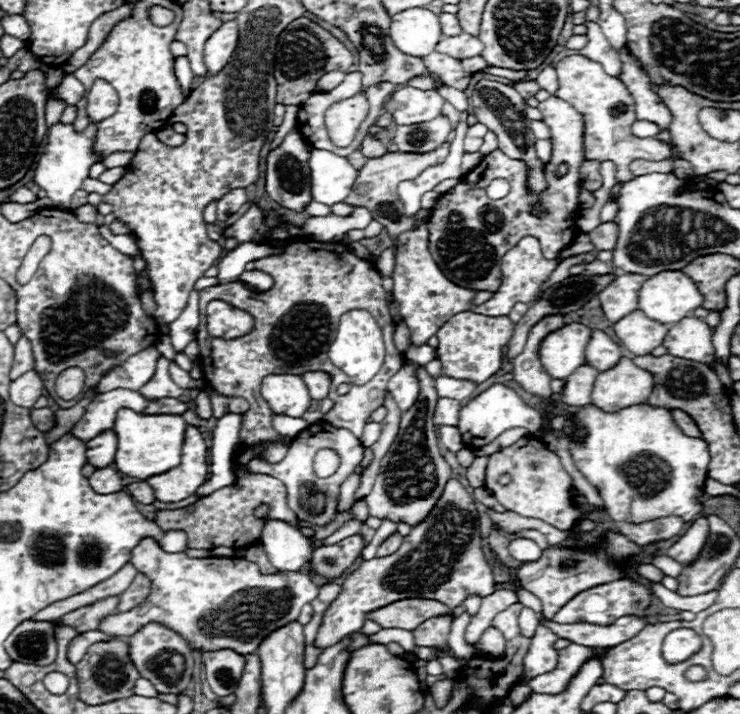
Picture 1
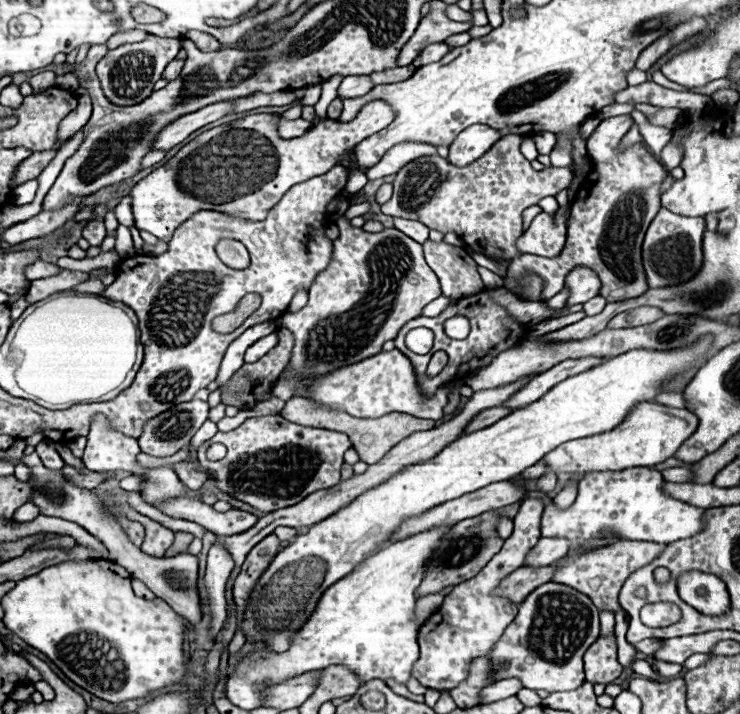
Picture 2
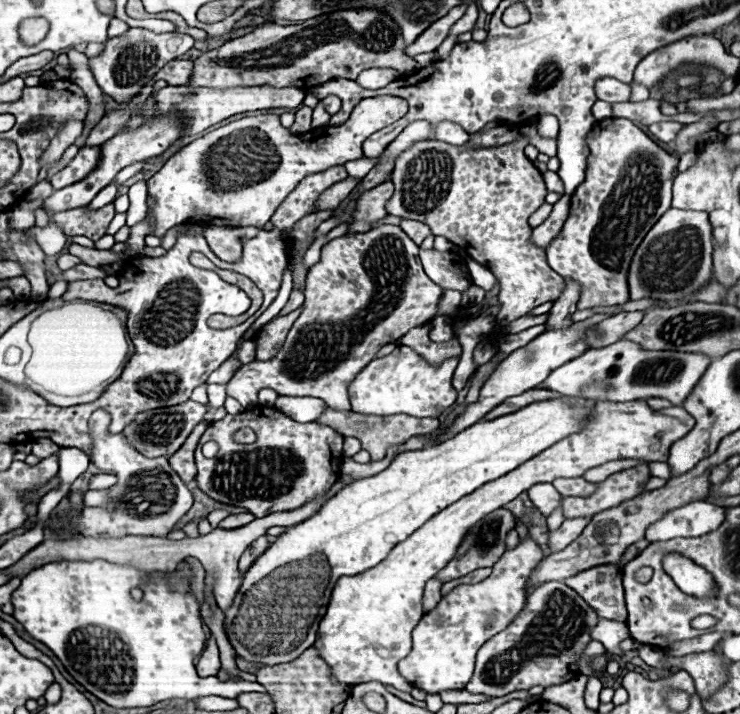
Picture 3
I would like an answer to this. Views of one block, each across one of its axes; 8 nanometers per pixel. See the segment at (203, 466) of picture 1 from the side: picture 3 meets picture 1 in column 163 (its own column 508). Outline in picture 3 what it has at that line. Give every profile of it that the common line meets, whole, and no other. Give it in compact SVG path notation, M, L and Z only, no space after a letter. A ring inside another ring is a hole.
M638 400L636 404L598 404L594 408L594 416L588 420L582 432L556 442L500 480L492 480L492 484L484 484L484 488L478 488L476 492L464 496L464 500L444 508L432 516L432 520L412 532L408 540L396 544L396 548L392 548L392 552L380 564L376 564L376 568L364 570L356 576L342 576L332 590L328 610L318 628L314 648L318 650L320 658L328 662L332 676L344 684L354 686L376 680L402 692L410 692L412 684L400 676L398 662L412 650L412 630L424 616L424 586L438 574L440 568L444 568L444 564L448 564L448 560L452 560L470 526L540 482L578 478L586 470L612 460L634 458L644 462L666 462L668 448L676 440L684 438L692 426L694 418L682 406L652 410L644 400Z

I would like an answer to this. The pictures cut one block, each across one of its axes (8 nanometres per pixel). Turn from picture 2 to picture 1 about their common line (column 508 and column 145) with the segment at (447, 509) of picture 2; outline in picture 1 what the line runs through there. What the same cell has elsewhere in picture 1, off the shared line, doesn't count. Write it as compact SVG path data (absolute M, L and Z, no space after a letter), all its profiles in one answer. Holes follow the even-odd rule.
M134 482L134 484L128 484L126 486L126 492L140 504L152 504L156 498L154 498L154 492L152 488L146 484L146 482Z

